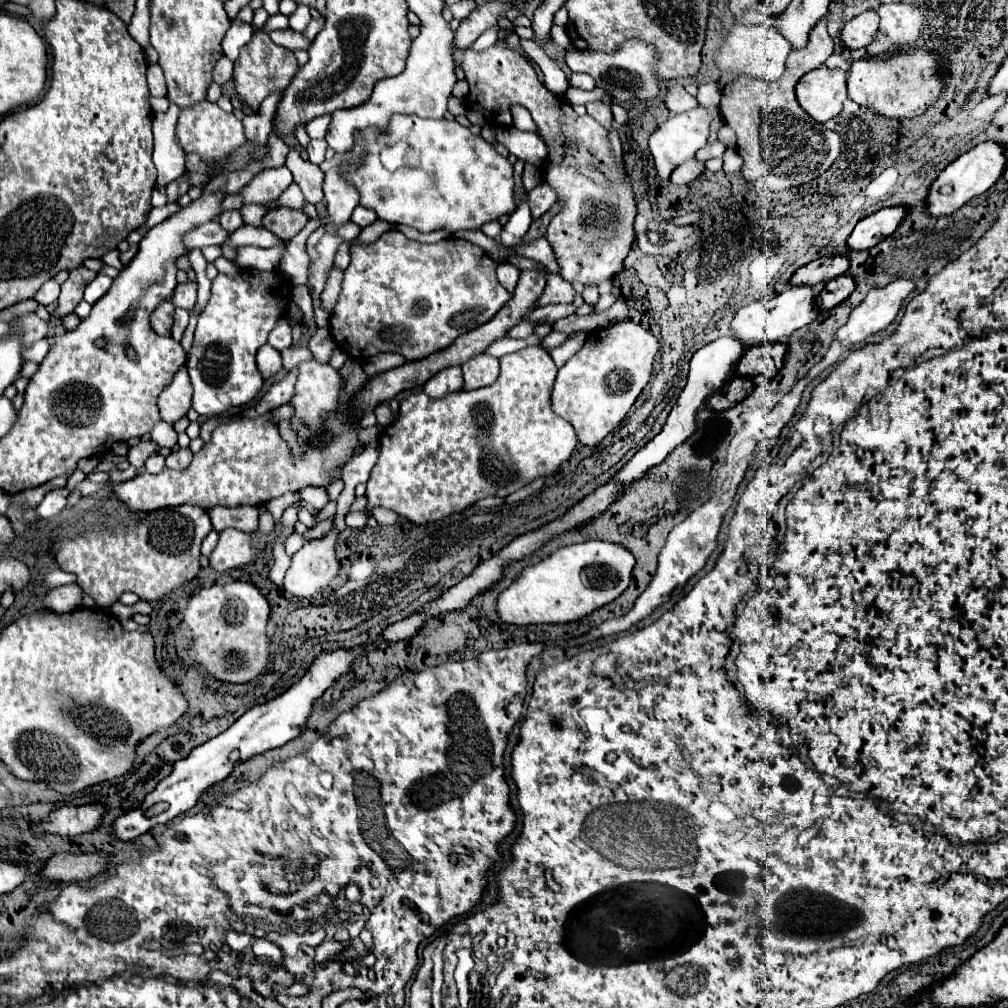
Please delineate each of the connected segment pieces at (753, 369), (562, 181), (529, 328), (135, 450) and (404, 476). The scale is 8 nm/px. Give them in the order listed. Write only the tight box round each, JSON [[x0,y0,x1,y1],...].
[[735,343,789,377],[461,39,637,287],[507,321,533,339],[127,441,159,473],[365,345,577,525]]

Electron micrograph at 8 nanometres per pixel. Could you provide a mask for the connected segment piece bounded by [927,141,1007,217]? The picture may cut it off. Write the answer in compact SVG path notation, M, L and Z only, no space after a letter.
M997 141L979 143L977 147L973 147L971 151L967 151L965 155L961 155L959 159L955 159L951 165L947 165L941 171L941 175L931 185L931 191L929 191L929 199L927 199L929 213L935 217L937 215L951 215L955 209L965 205L969 199L985 193L989 187L993 187L997 181L1001 181L1005 165L1007 165L1007 157L1005 157L1003 143L997 143Z

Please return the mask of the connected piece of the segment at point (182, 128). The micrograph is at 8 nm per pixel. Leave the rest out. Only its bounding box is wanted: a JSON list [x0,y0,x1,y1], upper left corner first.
[177,101,245,169]

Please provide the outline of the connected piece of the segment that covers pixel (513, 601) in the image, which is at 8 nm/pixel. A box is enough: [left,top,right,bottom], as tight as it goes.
[497,541,635,623]

